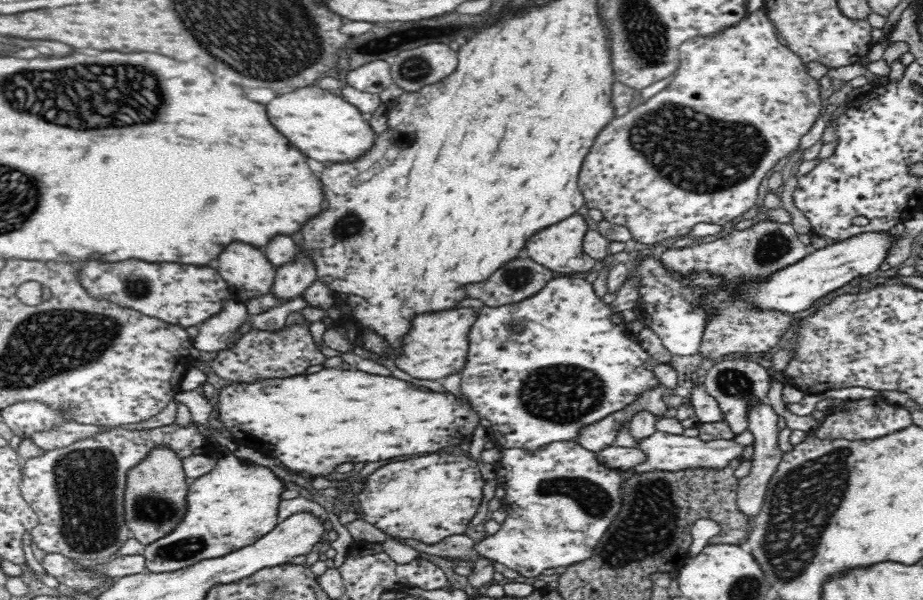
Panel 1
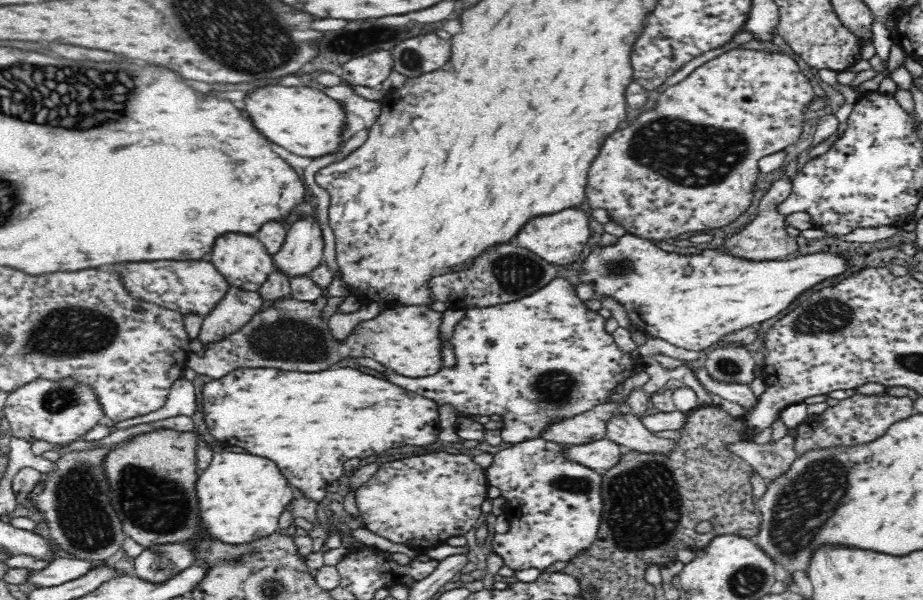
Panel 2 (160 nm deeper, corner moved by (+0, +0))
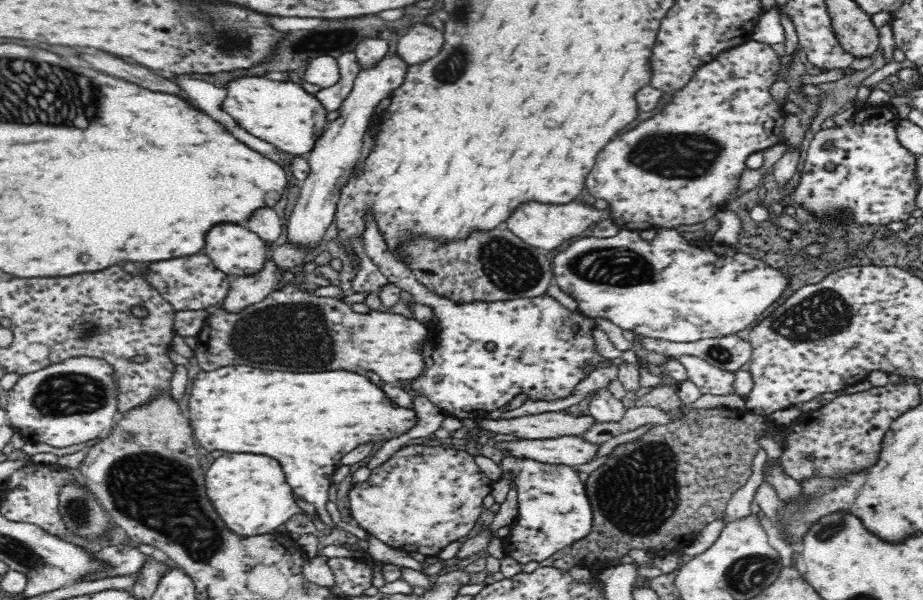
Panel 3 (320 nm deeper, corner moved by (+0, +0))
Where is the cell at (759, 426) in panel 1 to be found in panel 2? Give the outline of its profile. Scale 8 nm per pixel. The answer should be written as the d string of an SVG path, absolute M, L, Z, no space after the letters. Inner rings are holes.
M695 364L694 375L708 394L716 394L716 396L720 396L727 401L740 404L746 407L748 412L758 401L758 397L752 393L752 389L748 384L714 380L702 364Z

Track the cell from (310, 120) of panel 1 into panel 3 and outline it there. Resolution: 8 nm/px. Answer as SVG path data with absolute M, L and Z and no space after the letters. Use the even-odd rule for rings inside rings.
M246 76L226 84L226 98L222 108L242 126L246 132L266 140L275 148L294 156L306 156L321 135L326 122L326 112L320 101L298 83L276 82L260 76Z

